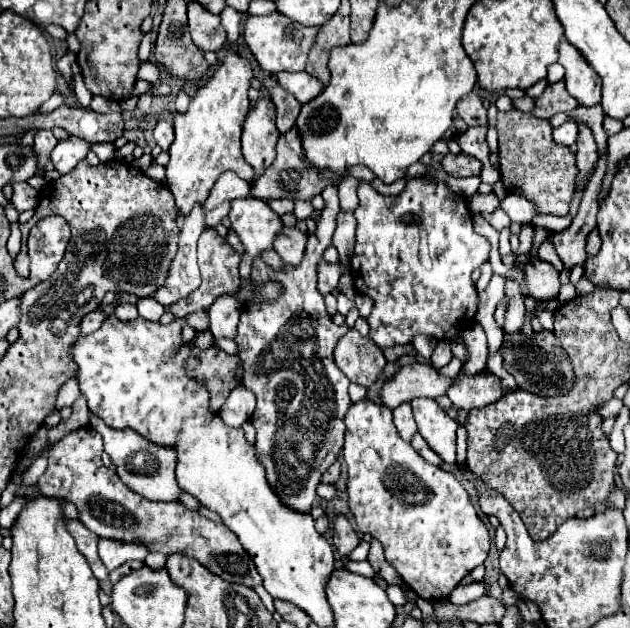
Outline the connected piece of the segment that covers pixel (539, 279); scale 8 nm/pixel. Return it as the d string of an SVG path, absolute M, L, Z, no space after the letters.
M531 260L525 270L525 282L521 284L523 296L533 296L535 300L557 298L559 294L559 272L543 260Z

